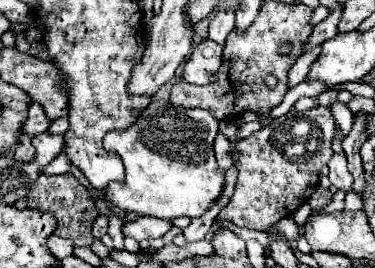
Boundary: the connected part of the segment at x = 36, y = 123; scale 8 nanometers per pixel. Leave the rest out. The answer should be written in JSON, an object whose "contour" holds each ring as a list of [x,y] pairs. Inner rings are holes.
{"contour":[[[30,102],[28,118],[24,120],[22,130],[24,130],[26,134],[30,134],[30,136],[36,136],[36,134],[40,134],[40,132],[46,132],[48,126],[50,126],[50,120],[46,118],[42,106],[36,104],[36,102]]]}

